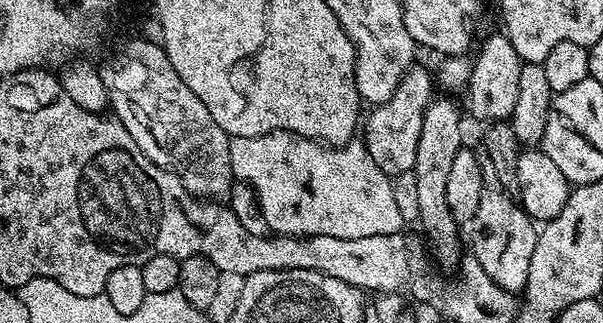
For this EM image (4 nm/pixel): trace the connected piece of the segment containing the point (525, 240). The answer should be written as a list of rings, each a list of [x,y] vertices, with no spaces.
[[[488,157],[480,158],[482,168],[482,200],[478,200],[478,212],[466,223],[468,230],[468,246],[471,257],[482,264],[486,276],[494,280],[503,290],[523,291],[530,272],[530,256],[534,256],[534,244],[538,226],[528,217],[523,206],[515,197],[507,194],[498,180],[498,172],[494,172],[494,164]]]

